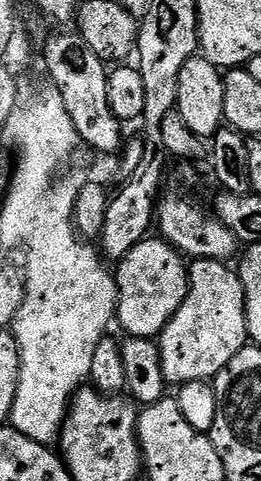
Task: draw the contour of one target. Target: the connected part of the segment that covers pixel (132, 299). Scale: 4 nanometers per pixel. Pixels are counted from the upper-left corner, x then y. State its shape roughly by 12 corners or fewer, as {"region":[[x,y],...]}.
{"region":[[148,236],[117,263],[124,335],[158,339],[188,259]]}

